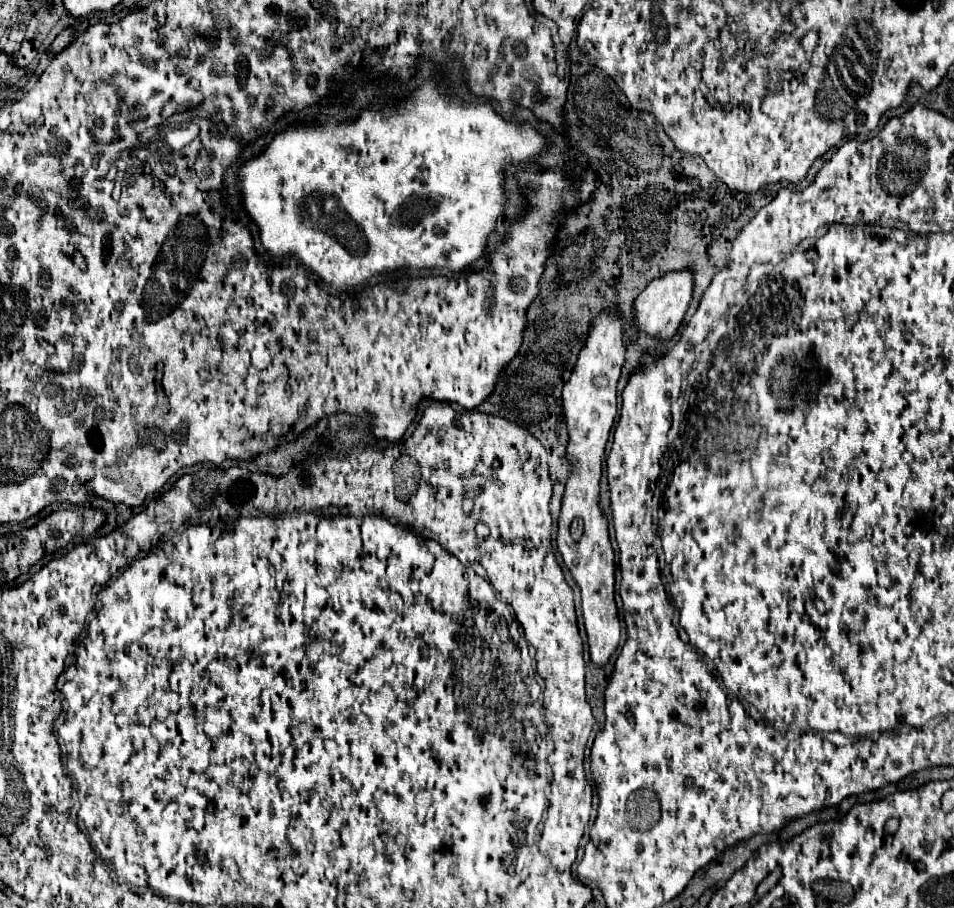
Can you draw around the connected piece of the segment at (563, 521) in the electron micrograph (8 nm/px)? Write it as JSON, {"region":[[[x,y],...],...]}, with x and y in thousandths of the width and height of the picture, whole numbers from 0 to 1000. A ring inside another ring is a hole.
{"region":[[[648,343],[627,347],[621,356],[614,380],[606,391],[600,415],[589,428],[591,466],[595,472],[593,503],[597,508],[600,519],[593,528],[583,596],[585,607],[589,609],[589,616],[610,653],[610,673],[616,695],[616,710],[621,728],[625,732],[637,730],[639,721],[646,717],[650,706],[650,684],[644,662],[644,607],[637,591],[637,569],[629,558],[629,523],[633,492],[646,459],[646,422],[656,389],[652,367],[654,360],[650,356]],[[602,572],[612,574],[612,587],[608,596],[602,596],[597,589],[597,576]]]}

